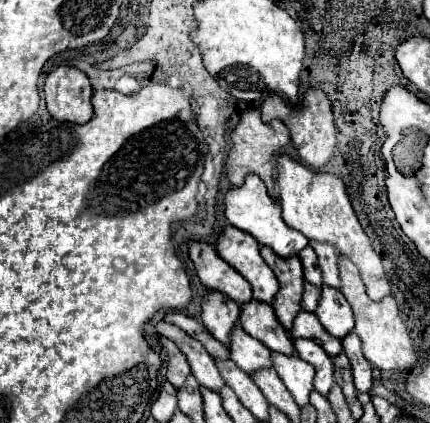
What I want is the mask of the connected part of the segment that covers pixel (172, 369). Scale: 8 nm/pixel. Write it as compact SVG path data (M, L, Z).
M163 339L163 341L161 341L161 347L163 347L165 353L167 353L167 369L169 369L169 371L167 371L167 379L169 379L169 383L171 383L173 387L181 389L181 387L185 385L187 375L191 373L191 367L189 367L185 355L181 353L181 349L179 349L173 341Z

